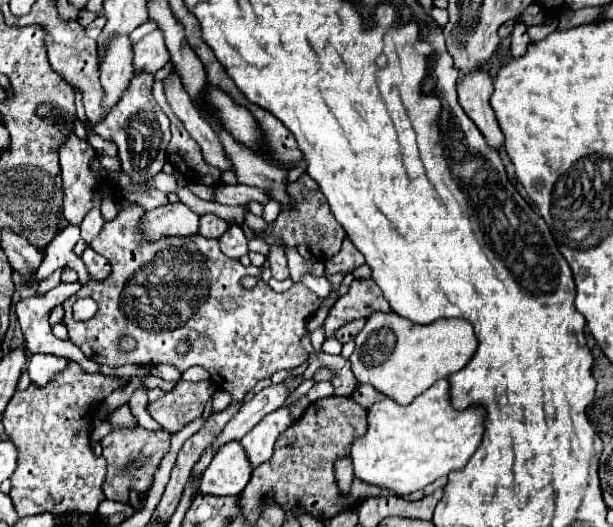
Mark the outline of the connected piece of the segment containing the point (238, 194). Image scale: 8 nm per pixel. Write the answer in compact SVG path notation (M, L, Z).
M215 186L215 202L219 204L227 204L227 206L239 206L239 204L247 204L251 200L257 200L261 204L265 204L269 200L269 196L253 186Z

